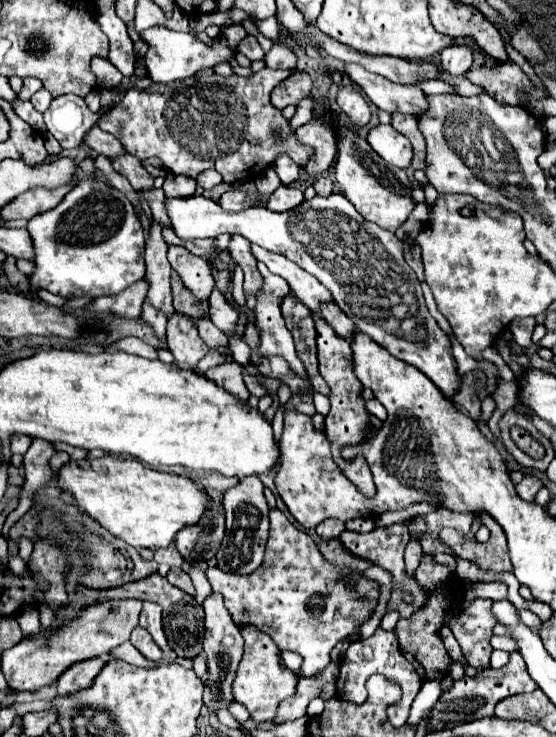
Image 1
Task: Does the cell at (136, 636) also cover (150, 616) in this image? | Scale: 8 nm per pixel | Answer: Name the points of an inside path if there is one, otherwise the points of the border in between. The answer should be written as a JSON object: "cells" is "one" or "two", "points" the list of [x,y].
{"cells":"two","points":[[139,626],[144,627],[145,629],[147,629],[149,633],[151,633],[152,638],[157,642],[157,645],[159,645],[159,647],[166,654]]}

